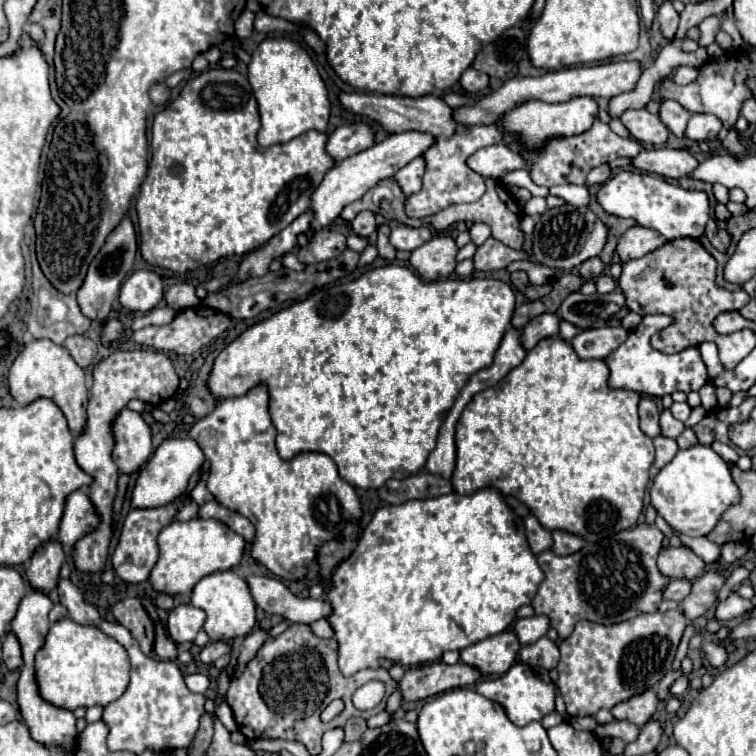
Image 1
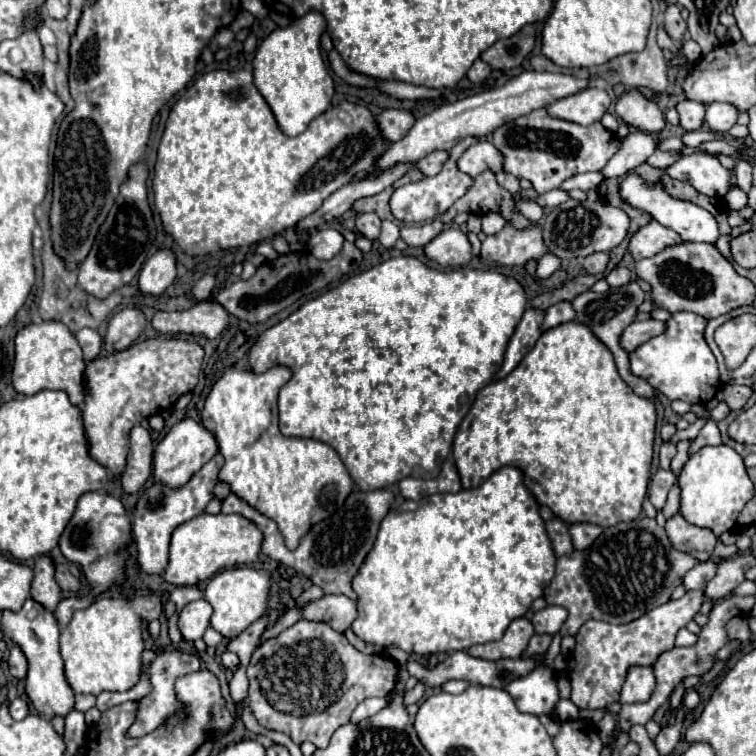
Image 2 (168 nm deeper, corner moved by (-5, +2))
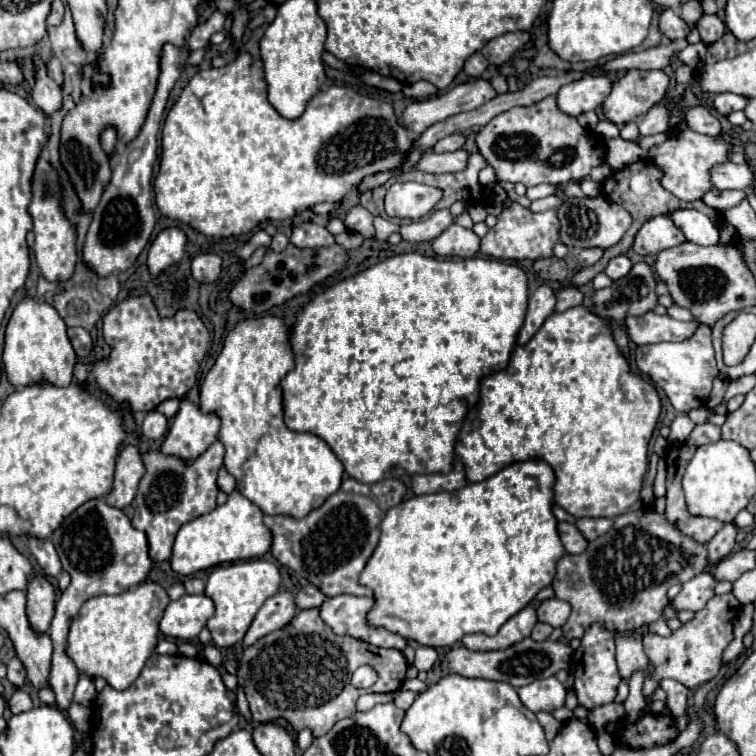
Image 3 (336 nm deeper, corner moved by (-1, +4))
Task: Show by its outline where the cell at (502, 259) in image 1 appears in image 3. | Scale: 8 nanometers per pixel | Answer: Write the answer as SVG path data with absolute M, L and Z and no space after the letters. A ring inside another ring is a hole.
M513 203L509 209L503 209L497 217L497 225L489 229L489 233L481 239L481 253L505 259L505 261L521 261L521 259L543 259L553 255L553 245L559 239L557 235L559 221L555 211L543 211L543 213L531 213L529 209Z

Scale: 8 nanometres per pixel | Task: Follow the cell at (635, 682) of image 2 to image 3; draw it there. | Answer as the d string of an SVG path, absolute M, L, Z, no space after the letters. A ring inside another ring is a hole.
M617 635L617 667L621 679L631 679L635 671L647 671L649 659L643 653L643 645L635 637Z

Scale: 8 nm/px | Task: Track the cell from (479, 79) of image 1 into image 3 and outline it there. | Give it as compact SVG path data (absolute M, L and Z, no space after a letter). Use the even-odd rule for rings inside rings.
M473 53L467 61L465 61L465 73L469 75L469 77L481 77L483 73L485 73L485 69L487 69L487 59L481 55L481 53Z

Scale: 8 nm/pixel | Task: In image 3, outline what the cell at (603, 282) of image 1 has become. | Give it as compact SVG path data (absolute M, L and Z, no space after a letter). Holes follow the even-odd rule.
M625 255L613 257L613 259L609 261L609 265L605 267L605 273L607 273L607 277L611 277L613 281L617 281L617 279L625 277L629 271L631 271L631 261L629 261Z

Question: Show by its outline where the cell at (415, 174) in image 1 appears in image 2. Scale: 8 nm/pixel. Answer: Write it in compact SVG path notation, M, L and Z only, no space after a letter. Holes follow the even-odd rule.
M433 151L431 155L427 155L419 161L417 169L423 171L427 177L431 177L431 175L437 175L441 171L441 167L445 165L447 159L449 159L449 151Z

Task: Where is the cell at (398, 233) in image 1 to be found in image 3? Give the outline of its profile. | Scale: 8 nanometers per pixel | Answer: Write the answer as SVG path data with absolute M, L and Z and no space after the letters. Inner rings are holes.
M439 209L433 211L429 217L413 223L401 225L401 237L409 243L423 243L423 241L433 241L437 235L441 235L449 225L453 223L453 215L449 209Z

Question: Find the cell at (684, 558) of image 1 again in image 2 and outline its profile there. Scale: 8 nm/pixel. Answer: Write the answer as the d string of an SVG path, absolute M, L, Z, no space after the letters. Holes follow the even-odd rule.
M675 513L671 519L667 519L665 531L673 547L679 547L679 551L687 551L689 555L695 555L699 561L707 561L713 555L717 535L711 529L691 525L683 519L681 513Z

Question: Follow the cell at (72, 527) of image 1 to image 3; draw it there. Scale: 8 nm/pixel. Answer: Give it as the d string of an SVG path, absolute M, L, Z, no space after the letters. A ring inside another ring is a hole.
M89 499L79 509L75 509L63 525L53 533L53 545L57 549L57 555L61 559L61 565L67 573L71 573L71 585L63 591L63 595L57 599L55 617L51 621L51 639L53 639L53 669L51 669L51 689L57 697L57 707L61 711L67 711L73 703L73 691L79 679L79 673L73 665L73 661L65 655L65 639L71 625L71 619L77 615L79 607L97 595L115 595L123 593L133 585L139 585L149 569L149 549L147 549L147 537L143 531L133 529L129 517L111 505L105 503L105 499Z

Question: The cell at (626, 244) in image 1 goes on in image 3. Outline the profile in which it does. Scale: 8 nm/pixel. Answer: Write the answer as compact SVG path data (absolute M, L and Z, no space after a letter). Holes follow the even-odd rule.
M661 215L661 217L649 219L639 229L639 233L635 235L635 241L633 241L633 251L637 255L641 255L641 257L657 255L659 251L675 247L675 245L679 245L683 241L685 241L685 237L673 225L673 221L669 217L665 217L665 215Z

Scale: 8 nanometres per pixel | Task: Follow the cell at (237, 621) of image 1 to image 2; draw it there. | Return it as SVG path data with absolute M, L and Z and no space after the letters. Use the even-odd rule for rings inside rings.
M233 567L219 571L213 575L205 587L205 599L213 605L213 617L211 627L219 631L223 637L233 639L239 633L243 633L255 619L259 619L267 609L271 589L271 575L265 569L253 569L253 567Z

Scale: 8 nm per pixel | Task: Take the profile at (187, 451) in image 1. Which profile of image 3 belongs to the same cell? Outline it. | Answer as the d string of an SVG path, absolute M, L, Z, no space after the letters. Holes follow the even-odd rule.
M183 399L161 449L167 455L183 457L189 465L199 453L205 453L215 443L219 425L221 421L217 415L205 415L197 405Z

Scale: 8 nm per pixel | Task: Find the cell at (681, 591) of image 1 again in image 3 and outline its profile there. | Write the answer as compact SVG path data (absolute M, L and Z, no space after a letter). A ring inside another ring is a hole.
M725 523L723 529L707 543L707 569L703 569L705 573L711 573L711 569L731 553L735 545L735 535L737 535L735 525Z

